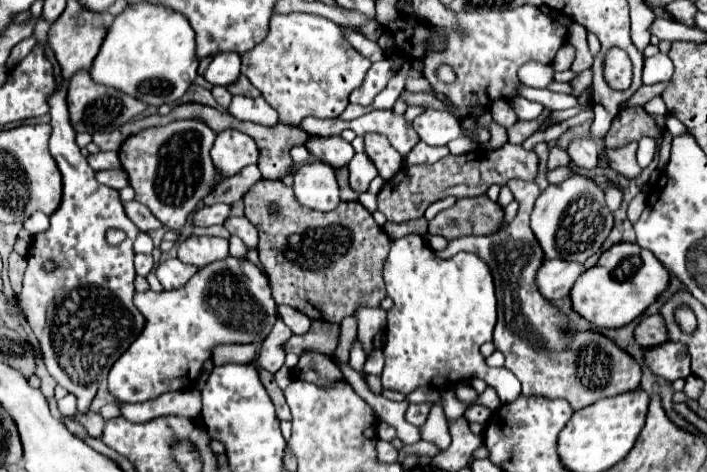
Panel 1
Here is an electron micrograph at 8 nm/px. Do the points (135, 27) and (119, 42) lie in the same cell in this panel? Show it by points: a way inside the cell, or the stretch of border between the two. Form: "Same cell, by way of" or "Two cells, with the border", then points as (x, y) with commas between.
Same cell, by way of (127, 35)

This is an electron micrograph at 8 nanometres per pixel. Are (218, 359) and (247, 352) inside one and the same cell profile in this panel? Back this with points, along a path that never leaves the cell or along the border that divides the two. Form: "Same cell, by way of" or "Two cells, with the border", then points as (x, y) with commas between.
Same cell, by way of (232, 353)

